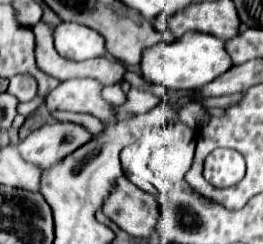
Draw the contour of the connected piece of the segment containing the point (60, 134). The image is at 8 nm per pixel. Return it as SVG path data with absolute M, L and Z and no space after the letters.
M56 122L30 132L16 148L26 162L46 168L58 162L58 158L64 158L64 154L70 154L78 146L86 144L90 138L92 134L78 124Z

